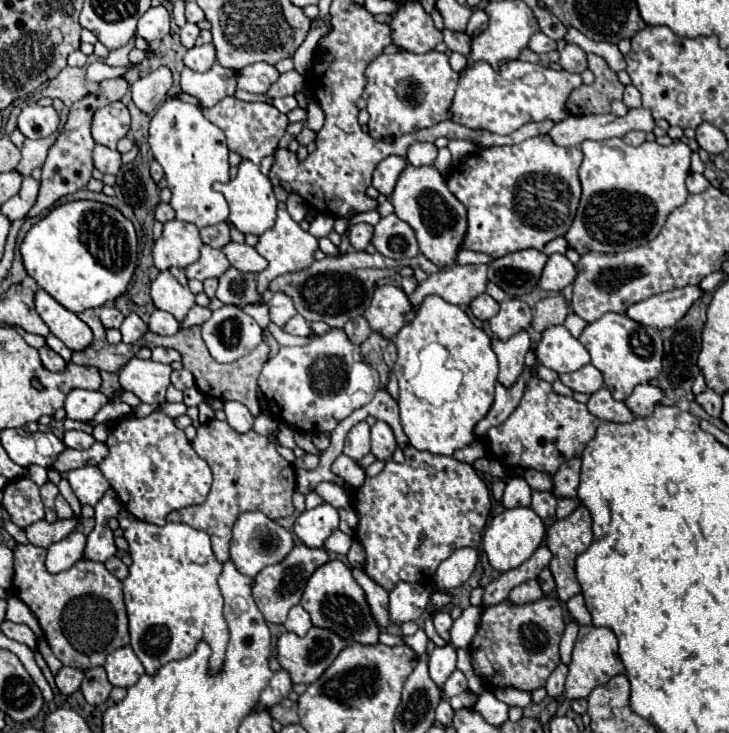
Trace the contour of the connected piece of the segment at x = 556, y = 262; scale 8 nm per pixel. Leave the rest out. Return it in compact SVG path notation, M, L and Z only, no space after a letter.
M549 255L545 269L539 279L539 287L545 291L561 291L565 285L573 283L577 271L575 265L565 255Z

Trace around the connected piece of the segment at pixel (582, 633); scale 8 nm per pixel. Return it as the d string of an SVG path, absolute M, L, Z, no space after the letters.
M585 625L579 627L579 637L573 649L573 661L569 663L569 675L565 681L565 695L569 699L583 699L587 697L597 685L605 685L611 677L625 673L625 667L617 653L617 637L607 627L593 627Z

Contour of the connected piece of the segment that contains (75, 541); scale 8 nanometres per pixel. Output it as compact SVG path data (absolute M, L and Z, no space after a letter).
M73 531L65 539L49 545L45 559L47 571L55 575L69 569L83 557L83 549L85 549L85 535L81 531Z

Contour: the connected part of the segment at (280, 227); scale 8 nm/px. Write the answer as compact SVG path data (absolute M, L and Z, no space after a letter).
M279 209L277 211L277 221L275 221L275 227L265 231L263 235L259 235L259 241L255 245L255 251L267 259L267 269L263 269L261 273L257 273L257 283L259 283L259 289L261 289L261 295L265 297L265 301L271 297L271 291L269 291L269 283L279 277L279 275L285 275L285 273L295 273L295 271L303 271L307 269L315 257L313 253L319 249L317 245L317 239L309 233L309 231L303 231L299 227L299 223L295 223L289 213L285 209Z

